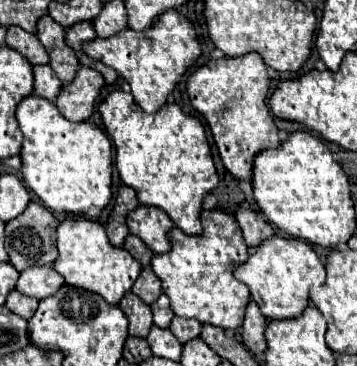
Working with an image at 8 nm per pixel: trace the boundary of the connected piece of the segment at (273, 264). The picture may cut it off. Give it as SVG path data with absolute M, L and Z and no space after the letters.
M271 236L263 240L243 264L239 264L235 278L249 286L251 298L259 304L259 310L267 320L283 320L303 312L309 300L309 288L325 282L325 266L307 242Z

